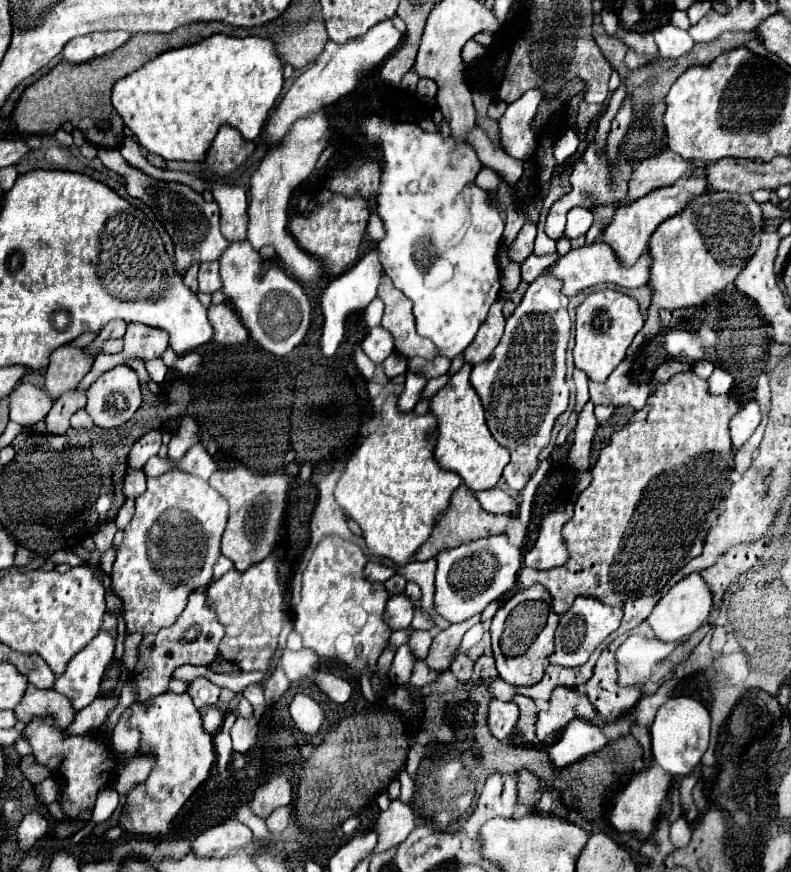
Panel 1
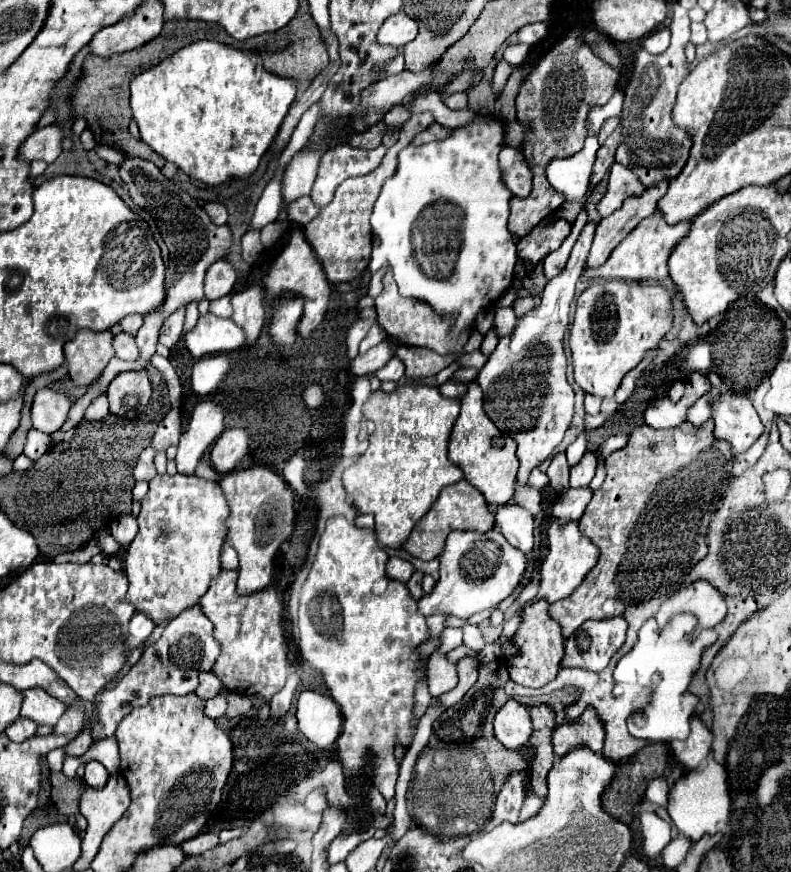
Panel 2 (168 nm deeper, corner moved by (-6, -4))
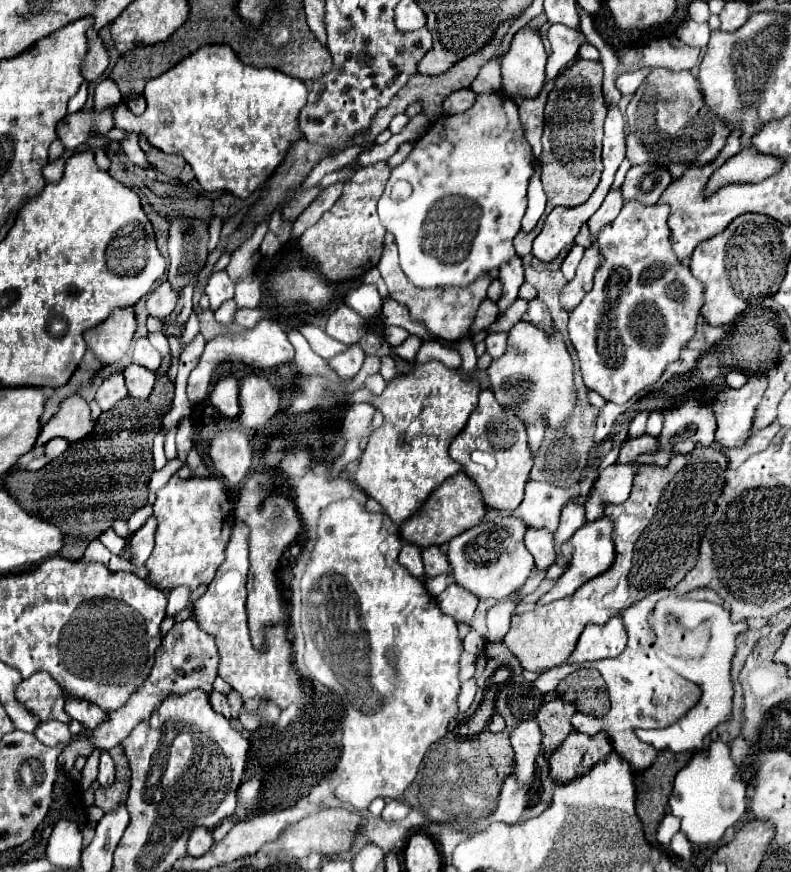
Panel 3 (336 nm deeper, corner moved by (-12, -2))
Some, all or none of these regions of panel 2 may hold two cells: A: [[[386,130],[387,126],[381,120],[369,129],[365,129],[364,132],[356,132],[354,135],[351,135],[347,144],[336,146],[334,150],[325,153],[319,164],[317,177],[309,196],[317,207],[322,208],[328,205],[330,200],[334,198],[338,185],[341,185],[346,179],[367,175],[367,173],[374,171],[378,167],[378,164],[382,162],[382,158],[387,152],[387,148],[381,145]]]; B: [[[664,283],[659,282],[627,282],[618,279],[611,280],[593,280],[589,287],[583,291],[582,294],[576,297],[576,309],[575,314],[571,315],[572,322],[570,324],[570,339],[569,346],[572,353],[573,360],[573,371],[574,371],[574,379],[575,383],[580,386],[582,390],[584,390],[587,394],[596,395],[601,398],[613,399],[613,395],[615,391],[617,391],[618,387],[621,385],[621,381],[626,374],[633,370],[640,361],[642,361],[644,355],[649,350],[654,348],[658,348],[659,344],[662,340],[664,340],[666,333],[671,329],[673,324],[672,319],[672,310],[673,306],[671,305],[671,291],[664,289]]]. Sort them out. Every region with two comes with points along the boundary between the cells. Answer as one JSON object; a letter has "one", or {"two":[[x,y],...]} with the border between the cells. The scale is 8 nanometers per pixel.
{"A":{"two":[[347,145],[364,150],[376,148],[380,145]]},"B":"one"}

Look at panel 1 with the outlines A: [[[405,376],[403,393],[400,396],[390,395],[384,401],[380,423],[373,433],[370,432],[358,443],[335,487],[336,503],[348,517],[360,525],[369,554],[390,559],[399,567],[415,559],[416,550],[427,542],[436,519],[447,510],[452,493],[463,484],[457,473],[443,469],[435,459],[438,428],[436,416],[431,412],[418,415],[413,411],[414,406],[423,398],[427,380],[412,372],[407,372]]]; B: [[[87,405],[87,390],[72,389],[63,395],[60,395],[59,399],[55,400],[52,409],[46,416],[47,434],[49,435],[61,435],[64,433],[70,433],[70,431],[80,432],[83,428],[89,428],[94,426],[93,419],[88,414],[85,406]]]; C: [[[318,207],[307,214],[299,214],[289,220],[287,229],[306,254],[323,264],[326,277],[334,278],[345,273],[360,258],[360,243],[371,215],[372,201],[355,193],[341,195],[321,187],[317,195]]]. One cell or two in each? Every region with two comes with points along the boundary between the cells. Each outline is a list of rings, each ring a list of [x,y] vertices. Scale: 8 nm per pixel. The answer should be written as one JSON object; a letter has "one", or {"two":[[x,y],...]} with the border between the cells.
{"A":{"two":[[399,396],[398,407],[403,411],[412,411]]},"B":{"two":[[84,408],[79,408],[70,417],[70,427],[72,430]]},"C":"one"}

